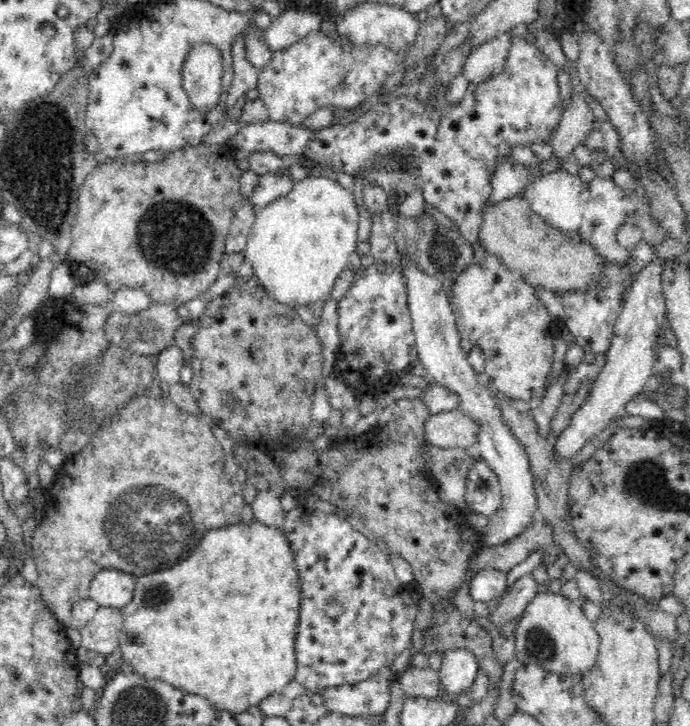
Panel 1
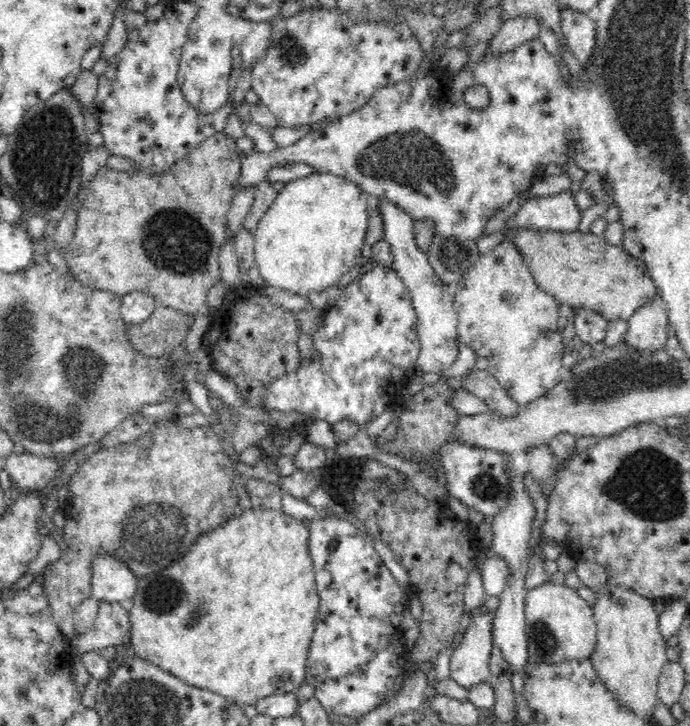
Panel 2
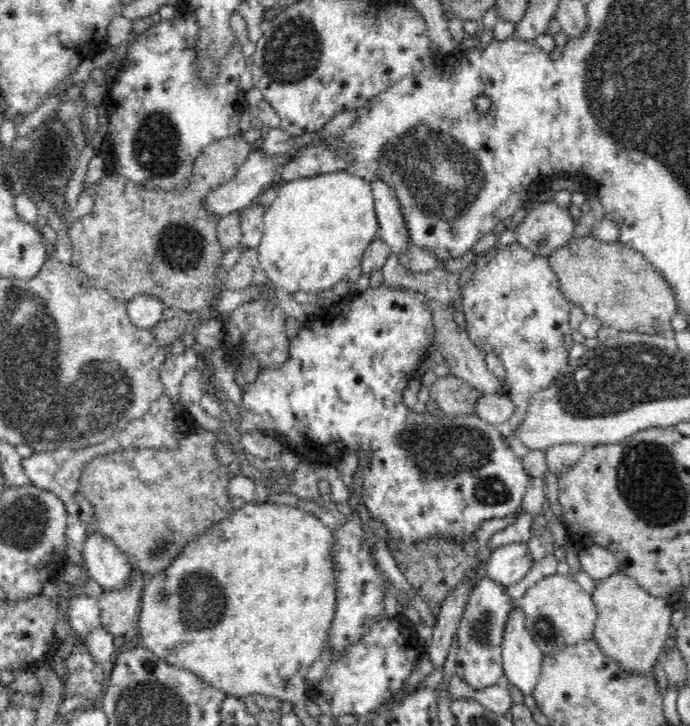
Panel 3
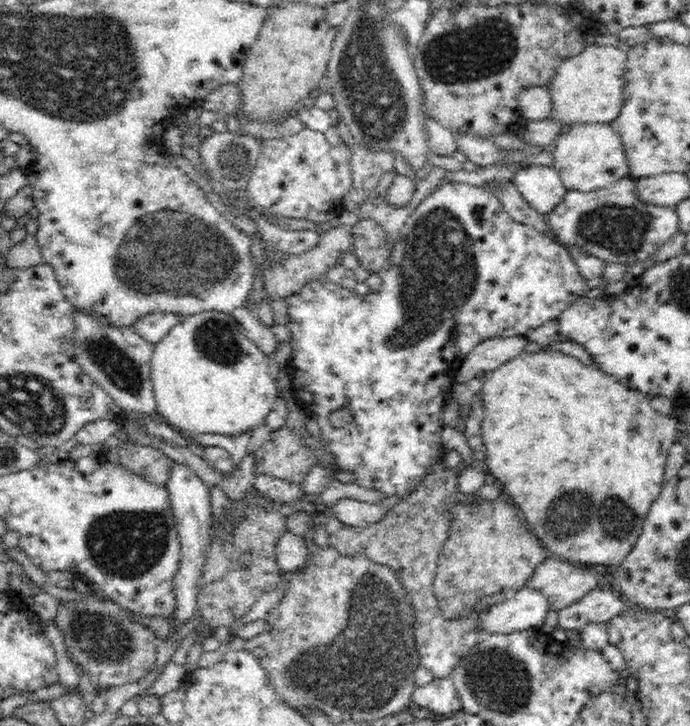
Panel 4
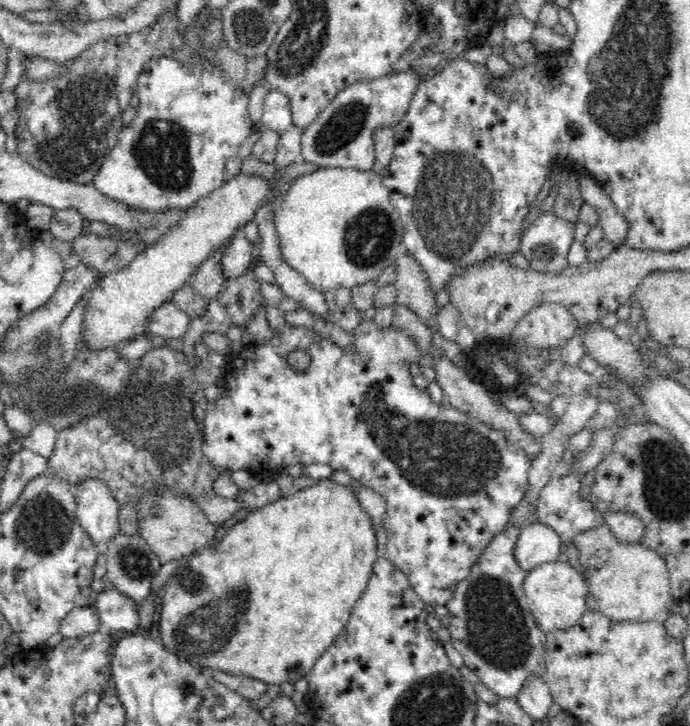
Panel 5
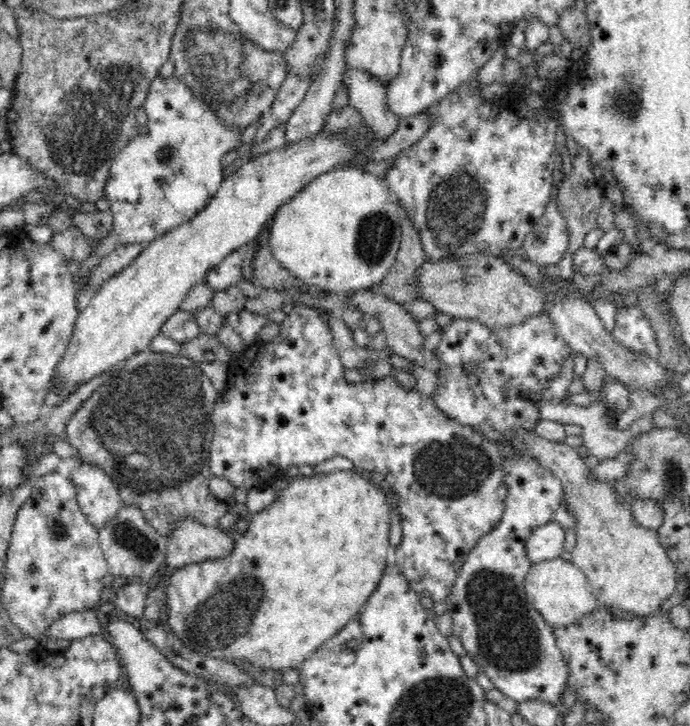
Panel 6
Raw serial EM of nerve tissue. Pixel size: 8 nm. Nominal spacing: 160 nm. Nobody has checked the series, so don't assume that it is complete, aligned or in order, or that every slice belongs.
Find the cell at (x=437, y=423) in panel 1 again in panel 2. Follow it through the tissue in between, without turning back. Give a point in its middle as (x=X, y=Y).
(x=617, y=389)

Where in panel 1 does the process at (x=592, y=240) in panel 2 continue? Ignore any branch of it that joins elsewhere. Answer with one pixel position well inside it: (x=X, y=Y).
(x=545, y=257)

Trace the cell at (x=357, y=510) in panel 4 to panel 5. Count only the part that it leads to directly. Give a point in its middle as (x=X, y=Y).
(x=216, y=319)

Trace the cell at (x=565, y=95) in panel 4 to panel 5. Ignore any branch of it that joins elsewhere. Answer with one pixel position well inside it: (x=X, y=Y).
(x=631, y=582)

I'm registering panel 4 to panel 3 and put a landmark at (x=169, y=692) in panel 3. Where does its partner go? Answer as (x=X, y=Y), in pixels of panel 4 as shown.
(x=670, y=547)

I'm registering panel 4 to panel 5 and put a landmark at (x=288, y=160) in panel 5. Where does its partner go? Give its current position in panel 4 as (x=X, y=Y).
(x=141, y=415)

